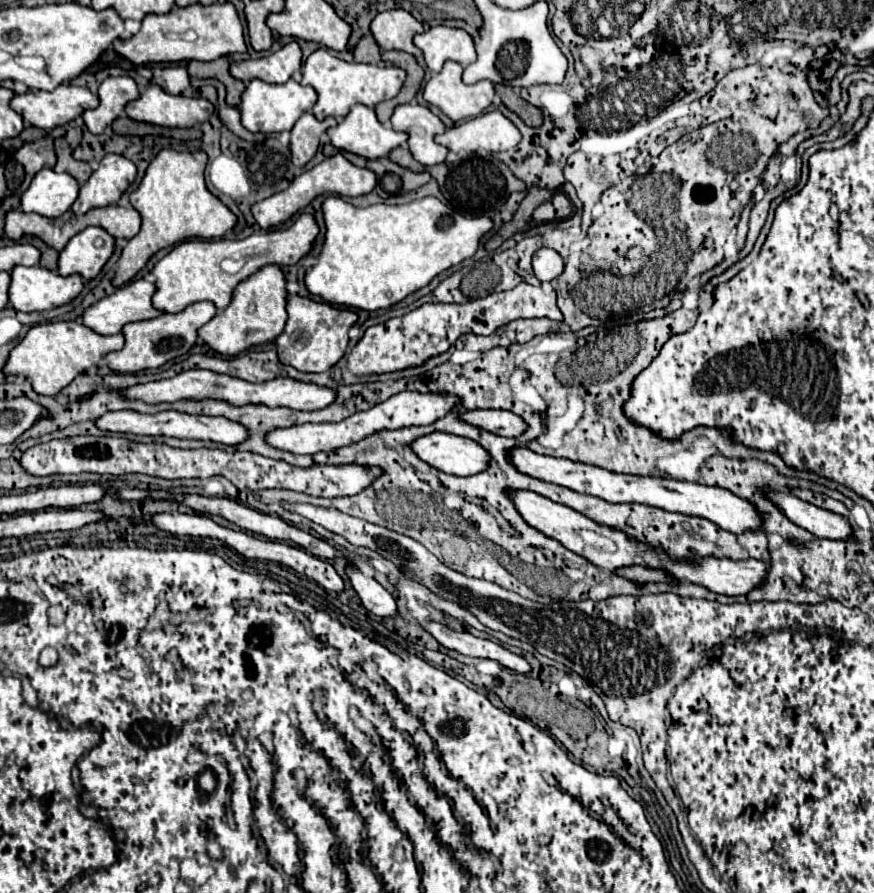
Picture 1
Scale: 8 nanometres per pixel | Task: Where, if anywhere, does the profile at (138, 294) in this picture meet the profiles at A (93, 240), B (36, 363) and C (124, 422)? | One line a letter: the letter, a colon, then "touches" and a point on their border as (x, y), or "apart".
A: apart
B: touches (95, 331)
C: apart

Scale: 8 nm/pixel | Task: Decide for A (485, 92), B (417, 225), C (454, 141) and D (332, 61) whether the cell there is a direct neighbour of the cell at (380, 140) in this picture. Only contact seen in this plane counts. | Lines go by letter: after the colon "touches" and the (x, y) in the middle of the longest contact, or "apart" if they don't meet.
A: apart
B: apart
C: apart
D: touches (359, 103)

